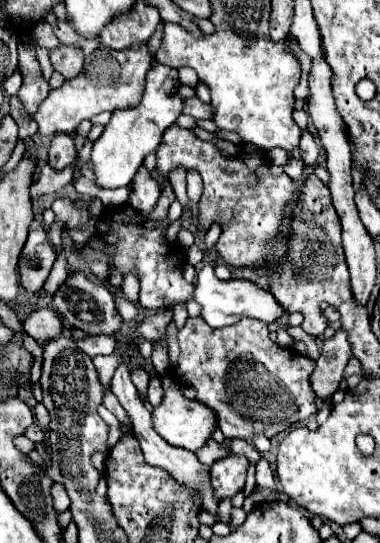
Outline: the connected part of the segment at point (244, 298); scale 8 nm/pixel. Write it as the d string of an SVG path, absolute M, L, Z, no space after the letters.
M210 261L208 265L204 265L202 271L198 273L198 283L194 287L194 299L202 305L202 317L204 317L204 321L208 325L212 325L212 327L228 327L228 325L234 325L236 321L240 321L244 317L258 319L258 321L270 325L270 323L274 323L276 319L280 319L286 313L270 291L258 287L256 283L252 283L248 279L220 281L214 275L214 267L216 267L216 261Z

